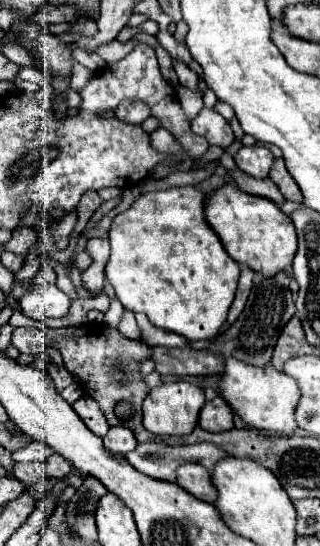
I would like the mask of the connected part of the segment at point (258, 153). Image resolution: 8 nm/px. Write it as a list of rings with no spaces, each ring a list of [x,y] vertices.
[[[242,146],[234,160],[242,172],[260,180],[268,178],[268,172],[274,164],[274,156],[266,146]]]

